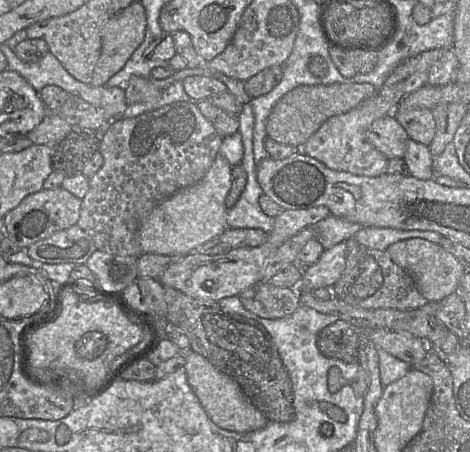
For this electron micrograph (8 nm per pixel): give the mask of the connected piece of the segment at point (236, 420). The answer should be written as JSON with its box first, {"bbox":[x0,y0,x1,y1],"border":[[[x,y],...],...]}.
{"bbox":[185,350,269,433],"border":[[[190,350],[185,352],[187,380],[211,421],[218,427],[247,433],[264,428],[269,420],[244,395],[239,384],[215,368],[205,357]]]}

